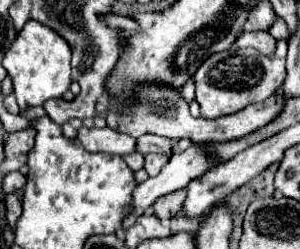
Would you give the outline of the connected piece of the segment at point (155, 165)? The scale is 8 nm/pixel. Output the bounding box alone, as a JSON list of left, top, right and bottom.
[143,153,169,177]

